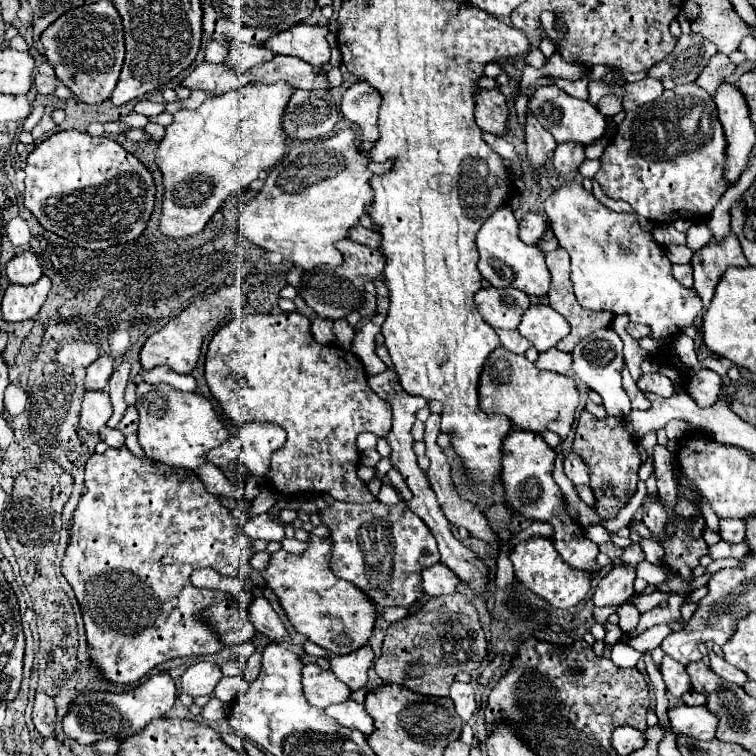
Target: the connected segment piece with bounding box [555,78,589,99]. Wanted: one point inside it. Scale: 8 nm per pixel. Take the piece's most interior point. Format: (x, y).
(574, 88)

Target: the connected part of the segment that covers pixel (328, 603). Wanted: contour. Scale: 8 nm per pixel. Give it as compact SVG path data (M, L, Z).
M311 536L309 538L311 546L303 554L289 554L285 550L279 550L271 554L269 566L263 570L263 578L267 580L269 588L277 594L283 610L287 612L289 622L295 626L297 632L305 634L307 640L315 642L317 646L323 646L331 654L351 654L367 644L367 640L373 634L373 626L377 620L377 610L375 604L367 598L365 592L359 592L351 582L337 578L331 572L331 550L333 550L333 540L331 538L319 538Z

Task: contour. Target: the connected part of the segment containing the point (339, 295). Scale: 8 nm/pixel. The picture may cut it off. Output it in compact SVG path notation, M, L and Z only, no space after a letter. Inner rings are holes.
M341 240L339 250L345 256L345 264L333 270L307 270L303 274L303 282L301 282L301 298L307 302L307 306L311 306L319 318L327 318L327 320L339 320L339 318L347 318L351 312L359 310L365 304L365 284L373 282L375 278L379 278L385 270L385 256L381 252L375 252L373 248L361 246L353 240Z

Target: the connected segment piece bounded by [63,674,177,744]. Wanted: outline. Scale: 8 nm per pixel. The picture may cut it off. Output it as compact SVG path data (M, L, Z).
M155 674L139 688L125 694L87 692L75 700L69 714L63 718L63 730L67 736L83 744L93 744L107 738L129 738L133 734L139 734L149 722L163 718L171 710L175 696L177 688L169 674Z

